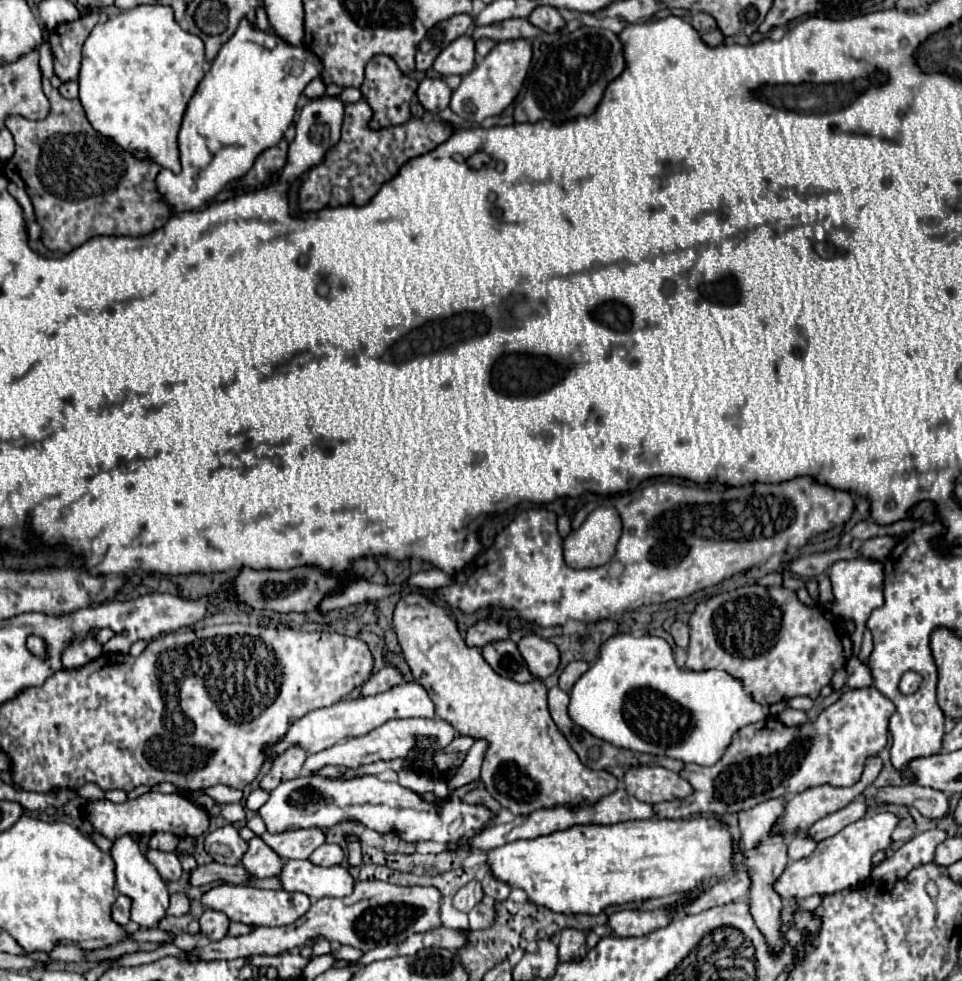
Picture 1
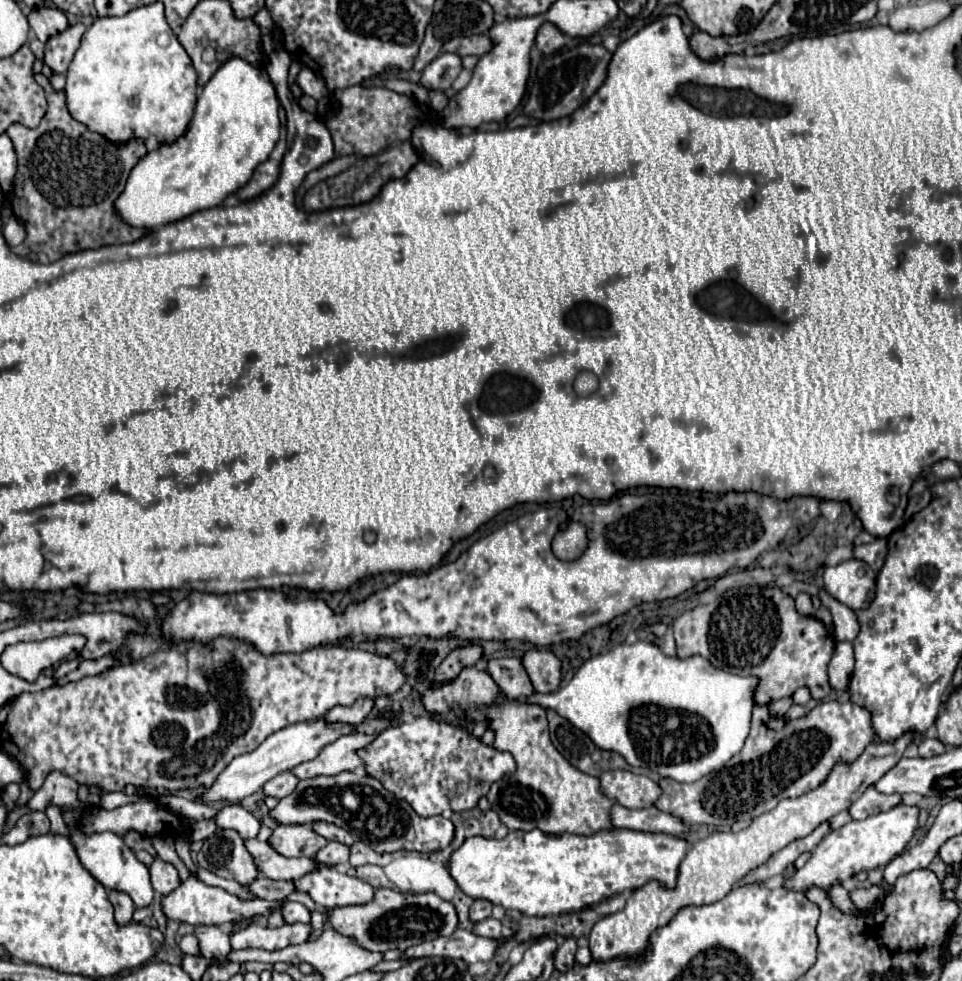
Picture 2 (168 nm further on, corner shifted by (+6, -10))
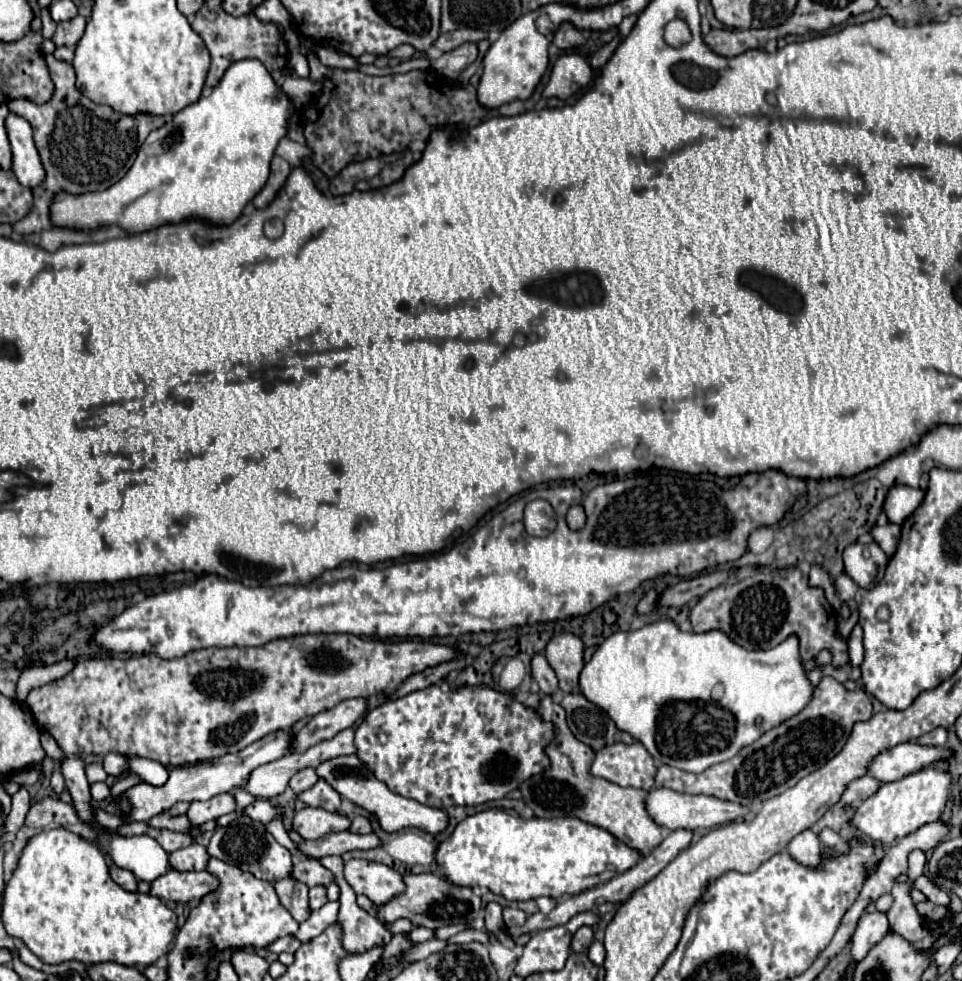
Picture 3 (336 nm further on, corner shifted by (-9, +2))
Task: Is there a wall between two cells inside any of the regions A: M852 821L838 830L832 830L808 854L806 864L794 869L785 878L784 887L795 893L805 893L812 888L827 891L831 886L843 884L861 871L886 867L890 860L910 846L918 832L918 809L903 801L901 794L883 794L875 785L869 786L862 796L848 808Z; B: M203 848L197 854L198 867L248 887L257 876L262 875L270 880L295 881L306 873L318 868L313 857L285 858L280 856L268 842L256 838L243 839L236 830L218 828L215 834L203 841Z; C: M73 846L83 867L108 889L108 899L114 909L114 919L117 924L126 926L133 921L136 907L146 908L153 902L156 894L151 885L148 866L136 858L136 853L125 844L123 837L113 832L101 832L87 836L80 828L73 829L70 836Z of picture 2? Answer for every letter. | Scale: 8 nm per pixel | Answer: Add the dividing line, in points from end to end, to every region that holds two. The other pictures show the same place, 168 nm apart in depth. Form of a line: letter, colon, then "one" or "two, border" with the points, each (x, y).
A: two, border (903, 803), (901, 802), (886, 811), (868, 815), (863, 819), (853, 820)
B: two, border (244, 839), (245, 849), (251, 856), (260, 874)
C: two, border (108, 891), (123, 891), (135, 907)

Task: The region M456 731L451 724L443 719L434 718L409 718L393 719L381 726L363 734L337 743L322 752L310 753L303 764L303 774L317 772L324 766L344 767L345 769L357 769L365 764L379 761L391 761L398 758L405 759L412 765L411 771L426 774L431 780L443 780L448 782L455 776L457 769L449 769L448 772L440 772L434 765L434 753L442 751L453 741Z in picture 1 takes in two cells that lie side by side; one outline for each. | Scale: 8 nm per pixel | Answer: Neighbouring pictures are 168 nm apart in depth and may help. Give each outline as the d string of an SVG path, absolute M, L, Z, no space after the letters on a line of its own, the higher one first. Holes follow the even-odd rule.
M438 717L393 719L371 730L371 732L363 734L363 736L349 738L344 740L343 743L337 743L331 748L322 750L322 752L308 754L302 771L304 775L307 775L321 770L324 766L357 769L372 762L391 761L395 758L405 759L410 750L415 747L415 739L427 736L434 737L434 743L430 746L430 751L436 753L451 744L454 736L456 736L456 731L451 724Z
M417 737L415 747L410 750L405 760L412 765L411 771L419 774L426 774L431 780L443 780L448 782L455 776L457 769L449 769L448 772L440 772L434 765L434 753L430 751L430 746L434 743L434 737Z

